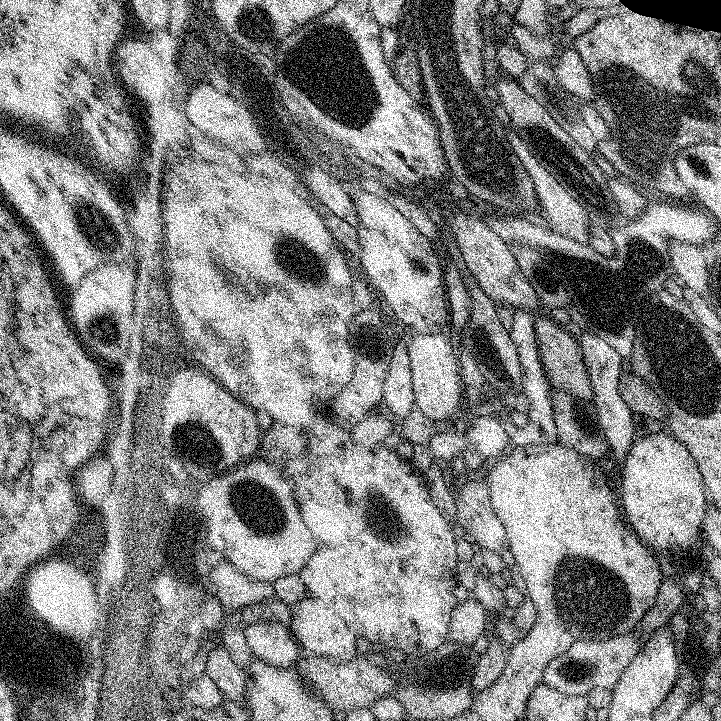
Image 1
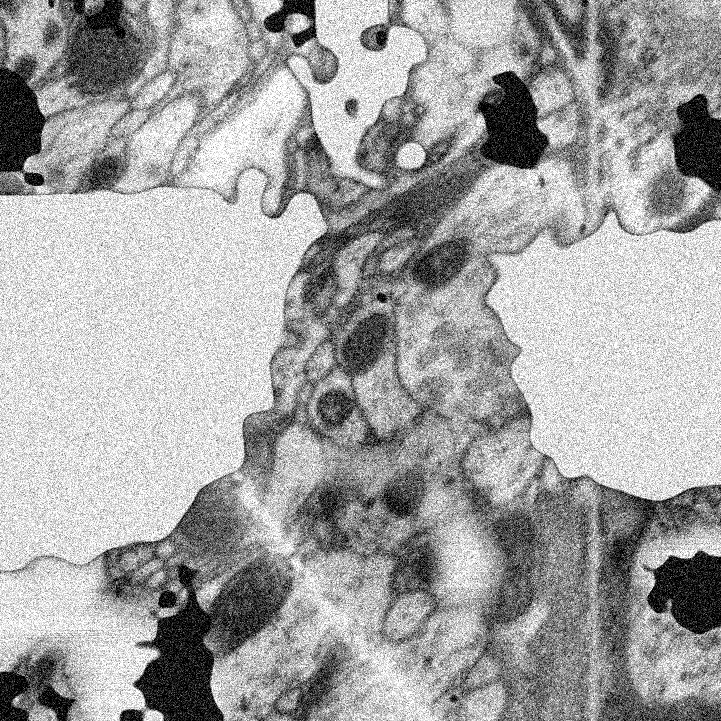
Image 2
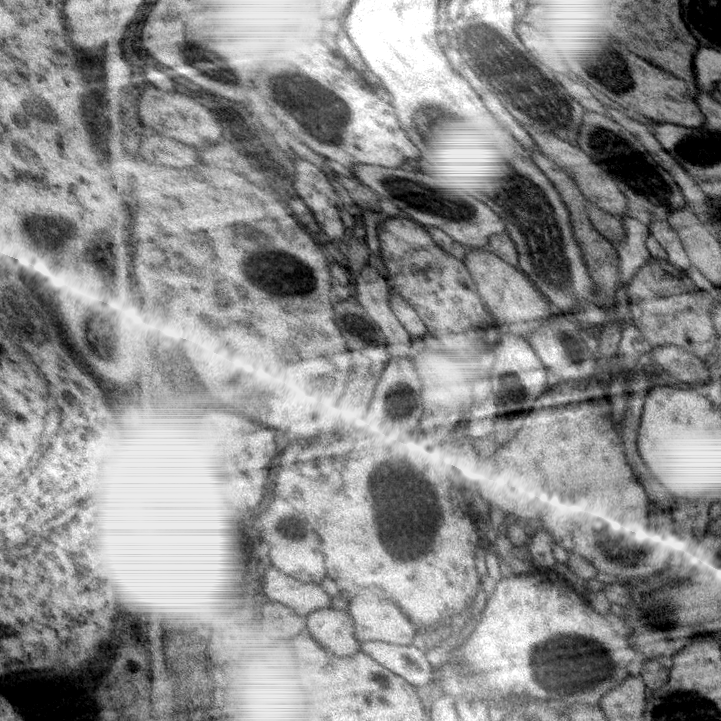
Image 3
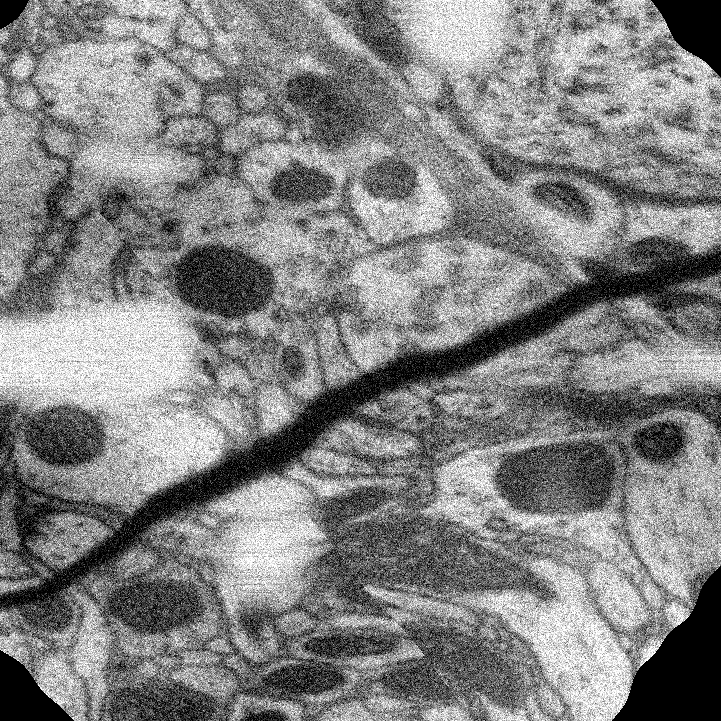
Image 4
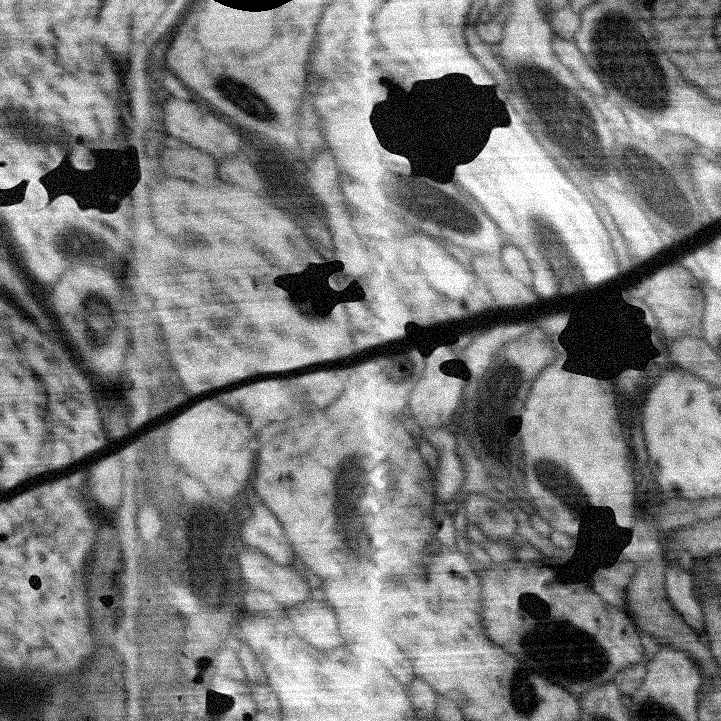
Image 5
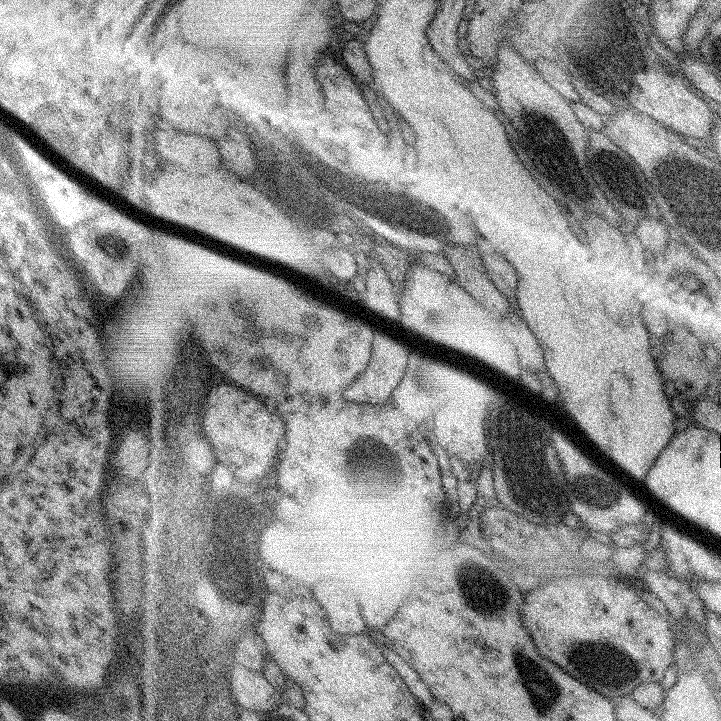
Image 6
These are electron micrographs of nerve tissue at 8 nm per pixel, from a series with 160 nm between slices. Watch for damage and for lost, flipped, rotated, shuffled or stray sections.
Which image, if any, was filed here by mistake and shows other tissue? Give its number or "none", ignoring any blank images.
none

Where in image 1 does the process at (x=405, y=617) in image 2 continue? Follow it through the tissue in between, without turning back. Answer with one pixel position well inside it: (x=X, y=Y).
(x=276, y=645)

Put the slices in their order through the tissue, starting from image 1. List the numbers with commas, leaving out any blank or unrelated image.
1, 4, 3, 5, 6, 2

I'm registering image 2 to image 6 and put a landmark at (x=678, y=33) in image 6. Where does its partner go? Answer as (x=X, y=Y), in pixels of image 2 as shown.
(x=35, y=43)

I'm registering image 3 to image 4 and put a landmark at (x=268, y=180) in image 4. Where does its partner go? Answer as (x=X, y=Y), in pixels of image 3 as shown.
(x=313, y=555)

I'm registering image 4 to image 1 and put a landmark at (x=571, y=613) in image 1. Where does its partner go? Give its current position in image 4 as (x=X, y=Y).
(x=51, y=407)

